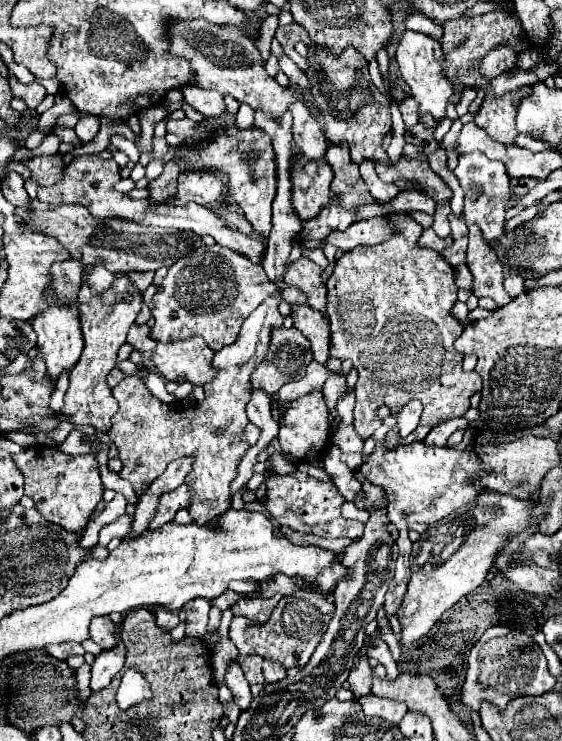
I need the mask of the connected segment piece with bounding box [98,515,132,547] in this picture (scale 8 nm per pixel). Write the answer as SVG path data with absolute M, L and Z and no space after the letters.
M122 515L122 517L116 519L114 523L102 527L102 529L100 529L98 545L106 547L110 539L114 539L114 537L120 537L120 539L122 539L124 535L128 535L128 533L130 533L130 523L132 523L132 517L130 517L130 515Z

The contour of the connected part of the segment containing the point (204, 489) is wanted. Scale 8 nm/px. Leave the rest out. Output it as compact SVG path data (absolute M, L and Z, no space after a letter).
M278 295L266 297L244 321L236 343L214 353L214 371L218 371L218 375L206 383L204 401L194 401L188 409L170 407L156 399L144 381L134 375L126 375L112 389L120 409L112 417L112 427L106 435L118 447L124 465L118 477L130 481L136 495L140 495L142 489L168 467L170 461L192 457L192 471L184 479L184 483L190 487L188 511L192 521L210 527L214 517L230 507L230 483L236 477L242 455L250 447L244 435L244 429L250 423L244 411L250 399L250 375L268 351L270 331L280 327L284 321L278 313L278 303Z

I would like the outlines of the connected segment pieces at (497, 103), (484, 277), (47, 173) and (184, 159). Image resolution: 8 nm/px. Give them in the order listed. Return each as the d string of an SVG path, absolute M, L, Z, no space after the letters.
M520 87L502 97L494 97L490 95L490 91L486 91L486 103L476 113L474 123L482 127L494 141L514 143L514 137L518 135L514 129L514 113L520 99L528 93L530 87Z
M470 227L466 263L474 275L472 293L476 297L492 297L498 307L512 301L512 297L502 287L504 265L500 263L496 251L482 239L482 231L478 231L478 227Z
M40 155L24 161L26 167L32 171L32 179L36 179L38 185L52 185L64 175L64 165L60 155Z
M234 123L214 129L214 135L178 149L178 159L190 169L214 171L222 173L228 179L228 193L244 211L246 219L252 227L268 237L270 233L270 215L272 215L272 199L276 195L276 167L274 167L274 149L270 147L270 135L266 131L250 127L238 129Z

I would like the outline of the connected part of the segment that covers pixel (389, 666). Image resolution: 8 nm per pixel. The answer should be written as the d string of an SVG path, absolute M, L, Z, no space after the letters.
M376 639L376 641L374 641L374 645L368 649L368 657L374 657L376 661L380 661L380 663L386 667L386 673L388 673L386 677L388 677L388 679L396 679L396 675L400 673L400 671L396 669L396 661L392 659L388 645L386 645L382 639Z

